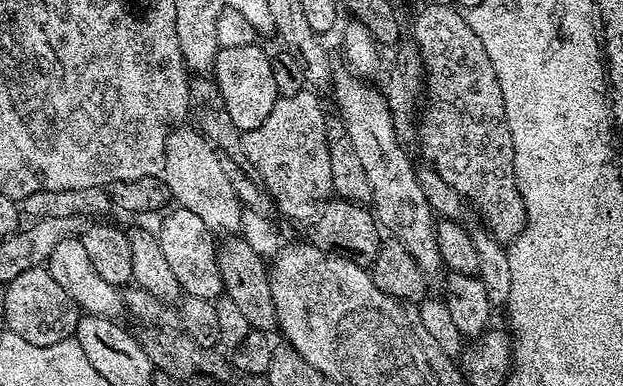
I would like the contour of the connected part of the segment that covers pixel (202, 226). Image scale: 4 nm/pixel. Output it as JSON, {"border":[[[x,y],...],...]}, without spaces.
{"border":[[[174,207],[172,211],[164,213],[165,221],[162,222],[161,228],[156,229],[159,246],[163,246],[163,255],[167,257],[169,267],[175,273],[185,296],[216,301],[217,297],[222,295],[223,289],[217,261],[219,244],[215,234],[207,226],[207,222],[203,222],[203,218],[197,217],[196,214],[191,214],[191,210]]]}

